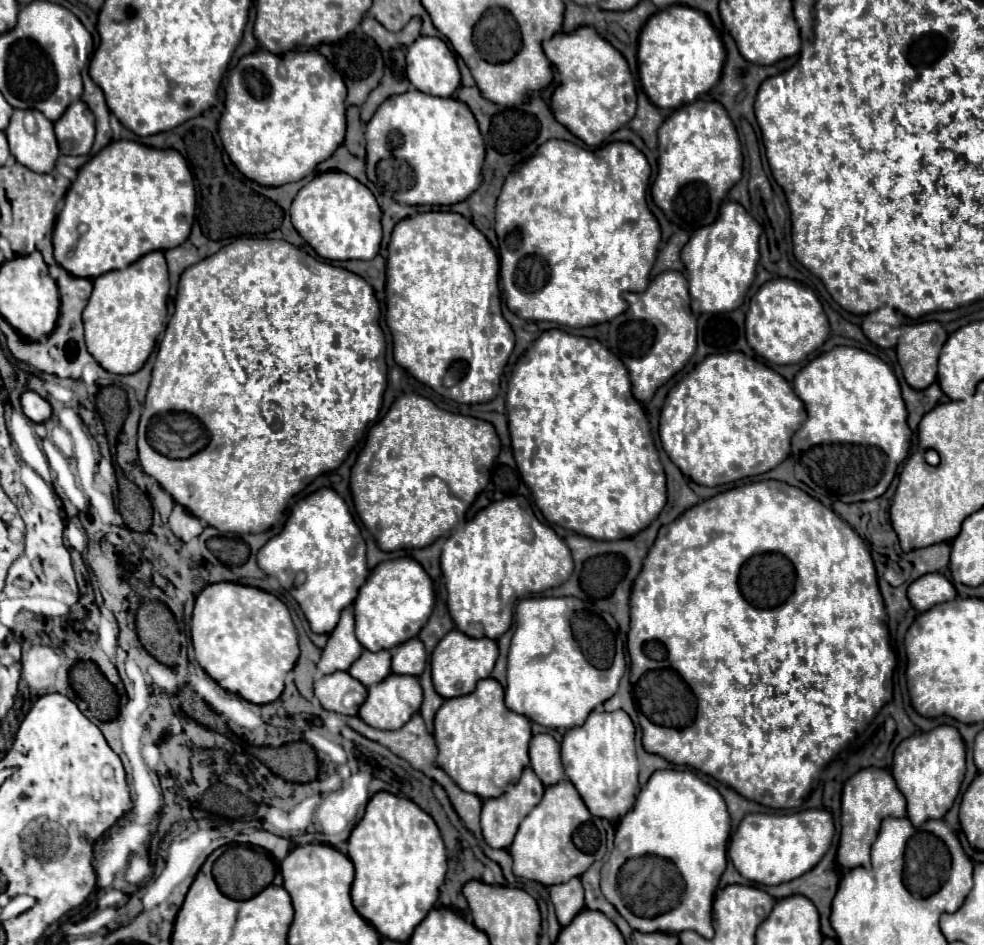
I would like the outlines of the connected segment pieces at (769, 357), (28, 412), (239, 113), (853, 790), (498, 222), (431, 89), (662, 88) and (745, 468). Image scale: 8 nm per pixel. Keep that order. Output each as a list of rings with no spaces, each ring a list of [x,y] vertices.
[[[789,278],[765,282],[750,302],[745,336],[755,354],[771,364],[797,364],[823,346],[829,336],[829,320],[813,290],[797,286]]]
[[[37,392],[21,394],[21,410],[33,422],[47,422],[51,418],[51,406]]]
[[[257,50],[243,56],[227,80],[219,136],[243,176],[261,186],[283,186],[311,174],[345,138],[347,88],[339,72],[319,52],[275,56]]]
[[[865,768],[853,774],[843,786],[841,796],[841,838],[837,848],[837,864],[843,872],[859,866],[869,868],[869,848],[877,838],[881,820],[887,816],[905,816],[905,798],[897,790],[891,772],[883,768]]]
[[[609,138],[601,146],[577,146],[567,140],[547,140],[543,146],[536,150],[533,156],[529,157],[519,166],[519,170],[513,170],[501,188],[501,194],[497,198],[497,208],[495,208],[495,234],[499,242],[499,262],[501,262],[501,284],[503,284],[503,294],[507,308],[515,312],[519,318],[531,320],[531,322],[557,322],[569,328],[585,328],[585,326],[595,326],[613,320],[613,316],[621,314],[627,310],[627,300],[623,298],[625,292],[643,292],[649,284],[649,272],[655,262],[657,246],[661,240],[661,230],[647,208],[647,184],[649,184],[649,162],[647,158],[629,142],[609,142]]]
[[[419,36],[407,50],[407,78],[425,94],[451,98],[461,82],[457,60],[441,38]]]
[[[671,6],[647,20],[639,36],[639,78],[657,108],[681,108],[709,92],[721,78],[725,48],[709,18],[687,6]]]
[[[727,352],[707,356],[669,390],[661,410],[659,434],[663,450],[685,476],[701,486],[721,486],[763,474],[781,464],[789,456],[791,436],[801,428],[803,420],[805,404],[781,374],[755,358],[747,358],[743,352]]]

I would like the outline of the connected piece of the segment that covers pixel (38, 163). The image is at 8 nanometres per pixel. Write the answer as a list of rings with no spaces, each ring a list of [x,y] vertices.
[[[15,110],[11,122],[5,130],[5,136],[11,146],[11,154],[19,164],[33,172],[51,172],[59,158],[57,140],[53,134],[53,122],[49,122],[41,112],[31,110],[37,120],[37,132],[27,134],[23,128],[25,110]]]

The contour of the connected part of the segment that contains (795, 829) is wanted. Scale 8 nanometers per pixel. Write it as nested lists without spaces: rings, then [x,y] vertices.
[[[823,808],[795,814],[747,814],[731,838],[729,858],[747,880],[775,886],[809,872],[829,850],[833,832],[833,816]]]

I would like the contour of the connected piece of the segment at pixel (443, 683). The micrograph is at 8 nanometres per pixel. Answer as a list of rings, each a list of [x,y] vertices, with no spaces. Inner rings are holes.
[[[451,630],[431,654],[431,674],[437,694],[443,698],[465,696],[475,690],[477,682],[491,676],[491,670],[497,660],[497,644],[489,638],[469,638],[459,630]]]

